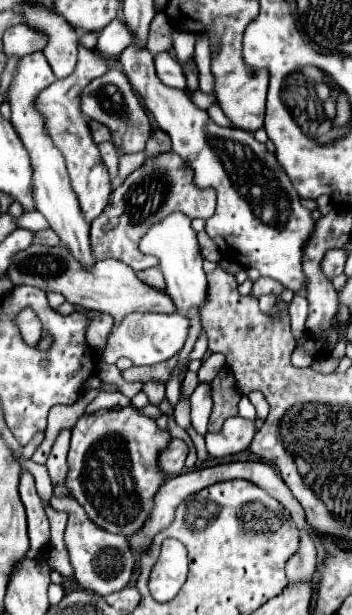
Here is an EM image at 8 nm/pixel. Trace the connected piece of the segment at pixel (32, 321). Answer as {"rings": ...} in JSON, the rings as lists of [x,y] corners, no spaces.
{"rings":[[[24,308],[16,314],[16,324],[22,332],[25,342],[31,346],[37,344],[42,335],[42,324],[32,308]]]}

